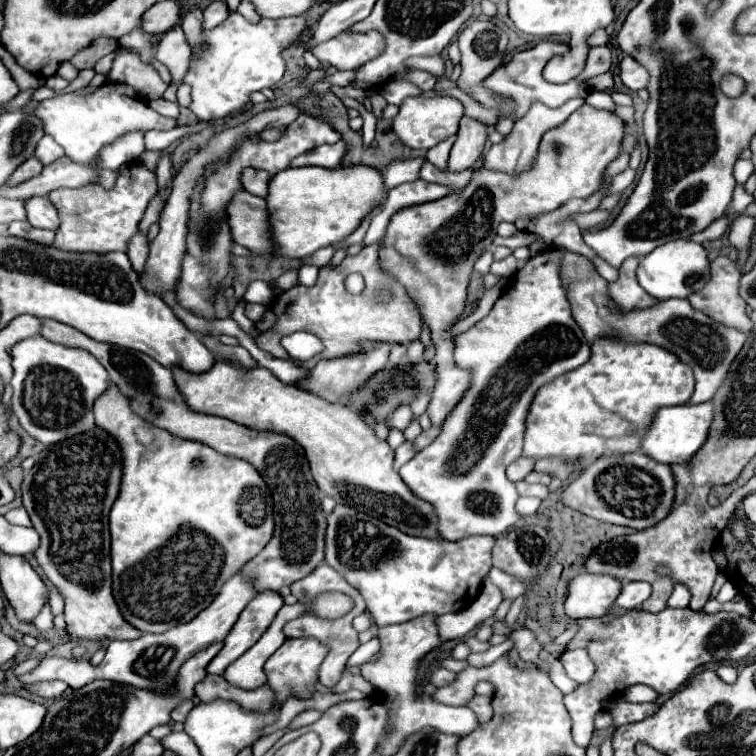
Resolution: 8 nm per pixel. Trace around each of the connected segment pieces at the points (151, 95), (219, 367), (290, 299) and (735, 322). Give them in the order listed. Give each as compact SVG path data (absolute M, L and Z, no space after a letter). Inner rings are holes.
M122 53L114 59L114 65L107 74L107 80L114 83L126 83L140 91L146 99L160 99L166 91L166 83L160 79L156 69L148 63L142 63L134 53Z
M216 361L214 367L202 375L190 375L178 367L174 367L172 373L186 403L194 411L226 417L256 431L272 431L296 439L306 451L316 485L336 503L378 517L402 533L442 539L436 531L434 507L412 495L408 485L394 471L394 451L390 445L376 439L374 429L348 407L332 405L312 393L300 391L296 385L286 385L264 367L244 369Z
M368 245L358 255L354 255L354 257L348 255L336 269L322 267L314 287L294 287L294 289L282 293L274 303L274 311L280 321L276 323L274 329L260 335L260 349L268 351L274 357L290 359L286 349L280 345L280 339L284 335L290 335L296 331L308 331L312 335L322 335L322 343L326 349L320 355L312 357L310 361L300 363L302 369L312 369L320 359L338 359L344 355L360 353L362 343L366 343L366 341L408 345L408 343L420 339L420 333L422 333L420 315L406 299L404 287L380 271L378 257L376 257L378 249L380 249L378 245ZM350 273L360 273L366 281L366 289L360 295L352 295L344 287L344 279ZM386 287L390 287L392 301L386 301L386 303L376 301L374 295L378 295L380 289L386 289Z
M716 257L710 261L710 273L712 273L712 279L706 283L704 289L692 293L688 299L692 303L694 309L706 313L708 317L712 319L718 319L720 323L728 325L728 327L740 327L740 331L748 333L752 329L752 321L748 319L746 311L744 311L744 299L740 297L738 293L738 287L740 287L740 277L742 277L742 269L736 261L732 261L730 257Z

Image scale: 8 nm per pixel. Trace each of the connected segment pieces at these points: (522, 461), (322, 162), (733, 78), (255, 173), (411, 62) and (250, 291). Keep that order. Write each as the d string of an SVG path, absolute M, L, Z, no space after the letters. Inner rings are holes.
M520 457L518 461L514 461L510 467L508 467L508 479L510 481L524 481L524 477L532 471L534 467L534 461L532 459L526 459L526 457Z
M338 141L334 145L322 145L316 147L312 151L306 151L304 155L298 155L296 159L292 159L290 167L304 167L304 165L320 165L320 167L328 167L334 169L340 165L342 157L346 153L346 143Z
M724 75L724 79L720 81L720 89L732 99L740 97L744 93L744 79L738 79L738 75Z
M246 169L242 173L242 185L248 193L258 195L258 197L268 197L268 183L270 183L270 173L260 171L260 169Z
M432 55L432 57L412 57L412 59L406 59L406 65L408 67L414 67L414 69L422 69L422 71L428 71L436 77L444 75L444 59L442 55Z
M252 281L244 293L246 303L260 303L268 305L272 301L272 287L266 281Z

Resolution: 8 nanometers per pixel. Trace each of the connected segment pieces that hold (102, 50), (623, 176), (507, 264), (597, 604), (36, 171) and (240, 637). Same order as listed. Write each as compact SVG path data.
M110 37L94 39L88 47L84 47L84 67L92 69L100 57L116 51L116 47L118 47L118 43L114 39L110 39Z
M626 169L624 173L620 173L620 175L616 175L616 177L612 177L612 183L610 183L610 189L608 189L608 195L616 195L616 193L622 193L632 181L634 181L634 175L636 175L636 171L632 171L632 169Z
M510 255L510 257L502 259L502 261L494 261L492 267L490 267L490 271L492 271L492 273L498 273L498 275L504 275L504 277L512 277L512 275L514 275L518 269L522 269L522 267L524 267L524 263L518 261L518 259L514 259L514 257Z
M582 573L570 581L566 615L570 619L602 617L620 595L622 581L612 579L612 575L592 575Z
M32 157L32 159L24 161L24 163L12 173L12 177L8 179L8 187L16 187L16 185L24 183L24 181L40 175L40 171L42 171L42 163L40 163L36 157Z
M278 591L258 593L240 613L230 635L224 639L222 651L208 665L208 673L222 675L232 661L236 661L244 651L248 651L262 637L262 633L270 627L272 619L276 617L282 605L284 599Z

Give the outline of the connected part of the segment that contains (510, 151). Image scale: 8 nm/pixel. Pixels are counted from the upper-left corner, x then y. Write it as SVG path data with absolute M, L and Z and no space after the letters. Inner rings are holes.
M572 99L572 101L568 101L566 105L562 105L560 109L548 109L548 107L544 107L542 103L534 103L532 109L530 109L522 119L518 119L518 121L514 123L514 129L504 137L504 141L490 147L490 151L484 155L482 167L484 167L484 169L492 169L492 171L510 173L510 175L532 169L534 157L536 157L536 151L538 151L538 145L540 145L542 135L544 135L548 129L552 129L552 127L564 123L564 121L568 119L568 115L574 113L580 105L584 105L584 99Z

